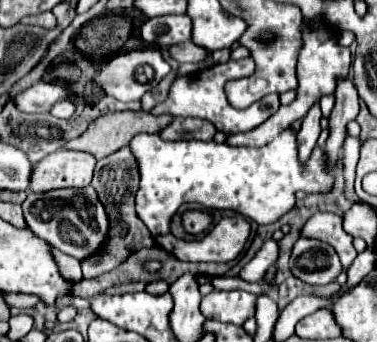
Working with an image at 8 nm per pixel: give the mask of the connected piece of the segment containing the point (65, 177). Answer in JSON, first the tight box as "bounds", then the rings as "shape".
{"bounds":[31,149,97,191],"shape":[[[61,149],[47,155],[33,167],[31,191],[49,191],[61,187],[87,187],[97,159],[89,153]]]}

